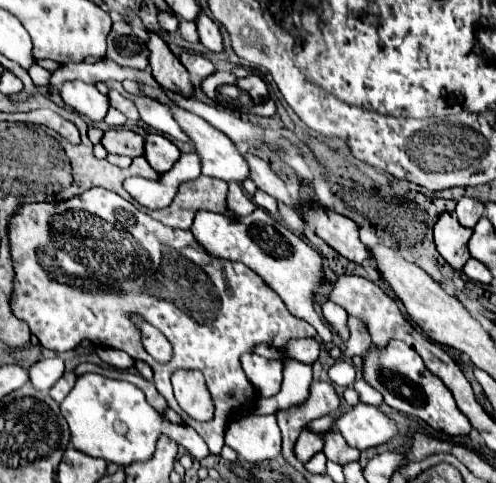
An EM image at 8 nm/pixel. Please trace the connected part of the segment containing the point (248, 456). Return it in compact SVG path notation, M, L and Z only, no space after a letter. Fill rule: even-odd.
M249 414L241 422L235 422L243 416L233 416L229 422L231 428L225 434L225 444L231 446L243 460L261 462L275 458L279 454L281 432L275 416L255 416Z

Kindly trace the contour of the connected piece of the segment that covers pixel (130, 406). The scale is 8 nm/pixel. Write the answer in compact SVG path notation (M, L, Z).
M83 374L61 402L61 412L69 424L71 442L77 450L119 466L129 466L137 460L149 460L155 452L159 436L175 438L177 444L184 447L194 459L201 460L209 456L207 444L203 444L201 436L191 426L165 420L159 412L155 412L153 406L149 406L145 394L129 382L111 380L101 374Z

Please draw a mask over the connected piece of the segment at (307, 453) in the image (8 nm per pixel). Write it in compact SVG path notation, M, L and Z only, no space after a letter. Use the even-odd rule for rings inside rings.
M303 428L299 440L295 442L295 456L299 456L299 460L309 462L317 452L321 452L323 448L323 436L321 432L309 432L307 428Z

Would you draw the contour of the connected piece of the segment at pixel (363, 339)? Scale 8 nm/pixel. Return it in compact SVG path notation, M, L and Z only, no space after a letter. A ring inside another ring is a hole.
M349 316L349 330L351 330L351 338L345 344L345 354L347 356L363 356L373 346L367 326L359 318Z

